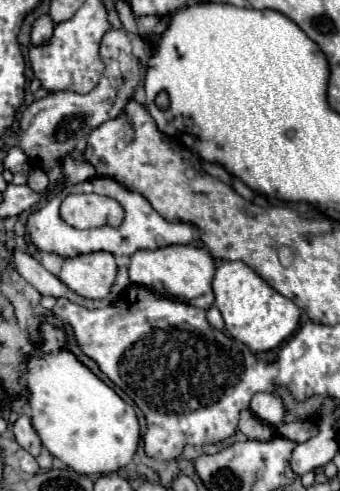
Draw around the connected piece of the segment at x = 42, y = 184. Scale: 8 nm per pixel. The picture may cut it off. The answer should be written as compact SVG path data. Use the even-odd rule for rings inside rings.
M34 167L34 169L30 171L30 175L28 175L28 185L30 185L36 193L44 193L44 191L48 189L48 175L46 175L42 169Z

